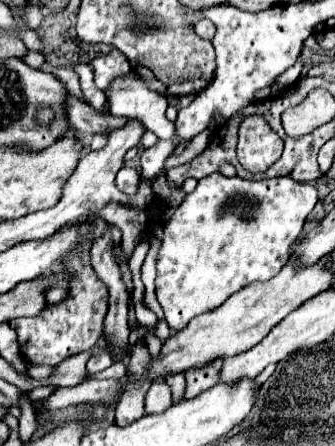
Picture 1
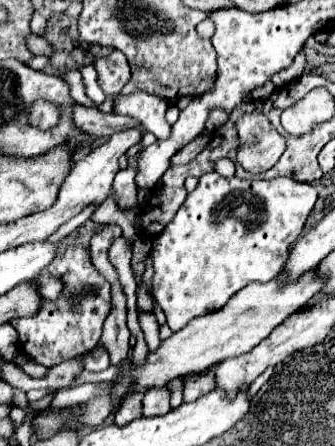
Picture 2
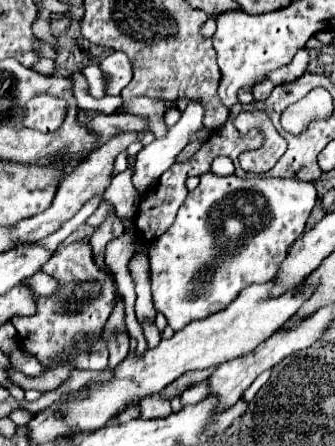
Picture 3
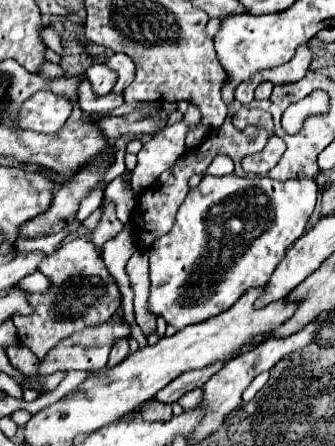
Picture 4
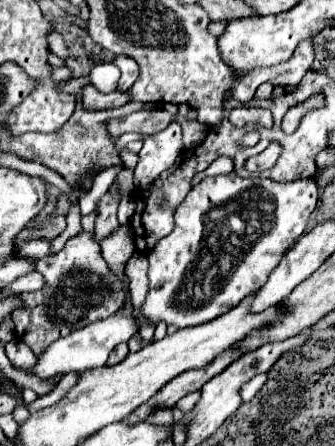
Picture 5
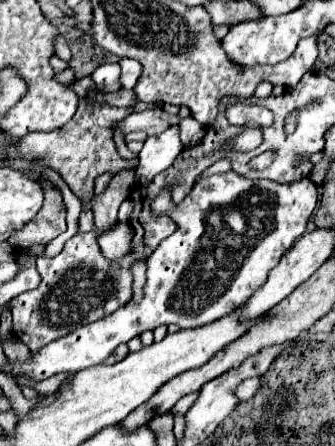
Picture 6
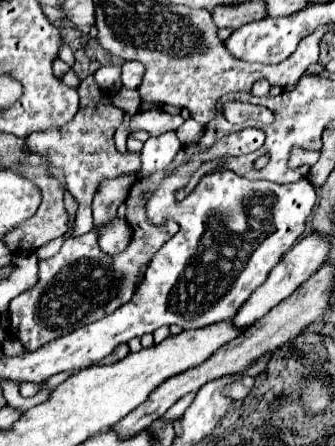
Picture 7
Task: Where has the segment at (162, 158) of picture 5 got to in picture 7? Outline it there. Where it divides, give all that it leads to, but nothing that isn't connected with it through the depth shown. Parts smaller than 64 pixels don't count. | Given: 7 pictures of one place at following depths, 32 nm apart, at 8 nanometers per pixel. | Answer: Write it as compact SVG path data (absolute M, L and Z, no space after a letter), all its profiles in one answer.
M166 132L162 136L146 140L144 148L142 148L142 170L140 170L140 178L148 176L148 174L152 174L156 170L168 168L180 148L182 148L182 144L176 138L176 132Z

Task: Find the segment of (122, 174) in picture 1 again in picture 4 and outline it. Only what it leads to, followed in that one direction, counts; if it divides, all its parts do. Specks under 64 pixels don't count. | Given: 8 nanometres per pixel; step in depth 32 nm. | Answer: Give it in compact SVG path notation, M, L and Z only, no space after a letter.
M122 178L112 180L112 184L107 186L104 196L116 204L117 218L123 224L132 219L132 216L136 213L137 195L132 188L128 188L124 184Z

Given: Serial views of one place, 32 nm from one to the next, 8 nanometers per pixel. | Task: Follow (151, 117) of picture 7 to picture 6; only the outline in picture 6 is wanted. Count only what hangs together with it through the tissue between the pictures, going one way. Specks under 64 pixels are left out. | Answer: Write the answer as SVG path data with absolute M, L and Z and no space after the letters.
M150 108L144 112L132 112L128 118L124 118L116 130L124 132L134 132L134 130L144 130L148 136L156 136L164 132L168 126L178 126L180 116L172 116L164 112L162 108Z

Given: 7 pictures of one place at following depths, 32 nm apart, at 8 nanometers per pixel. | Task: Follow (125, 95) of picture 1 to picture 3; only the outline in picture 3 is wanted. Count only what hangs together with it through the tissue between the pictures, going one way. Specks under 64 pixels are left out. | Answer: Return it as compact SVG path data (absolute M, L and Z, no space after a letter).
M136 98L132 102L124 102L124 108L128 114L136 114L142 120L148 120L150 130L154 136L164 136L166 124L164 124L164 102L152 100L152 98Z

